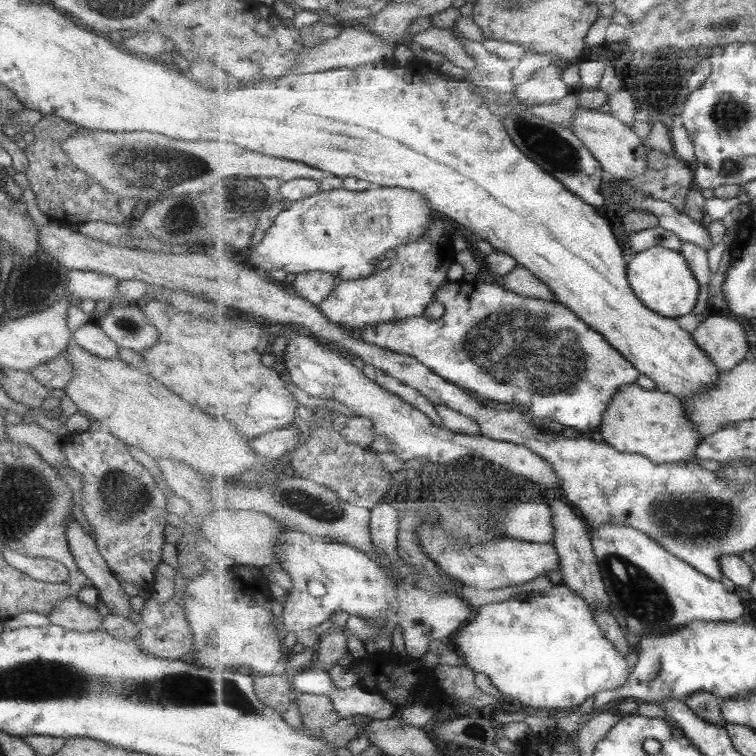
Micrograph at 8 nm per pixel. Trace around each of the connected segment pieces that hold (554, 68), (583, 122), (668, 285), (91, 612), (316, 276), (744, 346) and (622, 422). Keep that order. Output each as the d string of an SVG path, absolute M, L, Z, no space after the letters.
M553 62L535 72L532 82L521 87L519 100L530 107L557 102L571 94L571 86L564 81L564 65Z
M582 109L572 121L572 130L584 141L594 153L607 172L616 179L629 180L637 178L648 171L648 154L650 148L642 136L638 136L631 126L615 118L611 113L594 109Z
M655 246L638 253L630 262L629 272L636 294L644 304L668 318L680 318L694 312L702 285L684 253L665 246Z
M76 597L60 600L48 616L50 622L78 632L100 629L104 621L96 606L87 605Z
M324 271L297 274L293 291L302 297L321 305L336 288L336 275Z
M713 315L693 332L696 342L707 351L722 371L730 371L751 357L748 330L734 318Z
M638 383L620 388L614 402L606 410L599 432L600 436L606 436L606 442L618 450L643 454L660 465L695 459L704 440L695 422L688 417L683 400L658 388L646 390Z

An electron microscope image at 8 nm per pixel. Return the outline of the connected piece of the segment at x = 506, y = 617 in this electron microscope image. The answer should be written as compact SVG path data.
M558 585L544 595L528 599L512 599L478 608L478 616L464 625L456 644L466 655L474 672L489 676L494 686L509 698L522 701L528 710L538 708L570 708L582 706L590 696L620 689L632 679L630 662L617 650L600 626L591 603L576 590Z

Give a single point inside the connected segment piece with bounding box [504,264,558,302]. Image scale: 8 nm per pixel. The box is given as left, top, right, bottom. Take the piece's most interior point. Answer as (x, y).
(523, 281)

